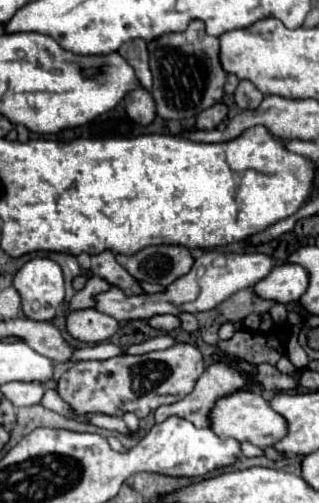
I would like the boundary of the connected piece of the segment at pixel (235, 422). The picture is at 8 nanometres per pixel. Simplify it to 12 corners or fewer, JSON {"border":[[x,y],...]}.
{"border":[[263,396],[221,398],[211,428],[221,438],[269,448],[287,420]]}

